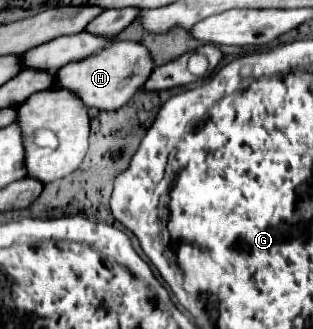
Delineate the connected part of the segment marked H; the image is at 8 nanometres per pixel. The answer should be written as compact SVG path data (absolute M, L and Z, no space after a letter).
M123 41L123 43L111 43L99 53L89 55L89 59L81 59L61 67L55 73L55 87L71 91L89 109L95 107L101 111L113 111L123 107L143 87L151 71L153 71L153 61L149 51L139 43Z

